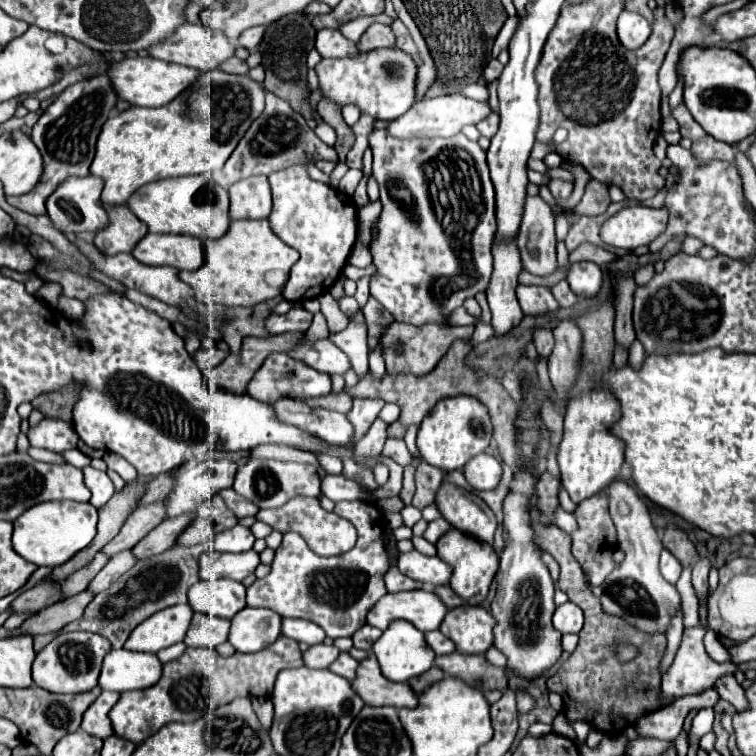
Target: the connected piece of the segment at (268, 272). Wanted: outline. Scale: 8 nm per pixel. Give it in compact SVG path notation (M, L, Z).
M233 220L225 236L217 240L207 240L203 246L205 246L205 264L197 272L179 272L179 278L187 282L193 290L197 290L203 302L221 306L255 306L259 302L279 296L289 278L291 266L299 258L299 252L295 248L287 246L279 236L275 236L267 220Z

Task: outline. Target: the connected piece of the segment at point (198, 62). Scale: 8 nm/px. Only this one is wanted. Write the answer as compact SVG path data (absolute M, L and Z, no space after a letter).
M183 24L177 28L177 32L167 38L163 44L155 44L149 48L149 54L153 58L171 62L171 64L181 64L187 68L195 68L199 72L207 72L207 70L215 70L219 68L225 60L229 60L231 56L235 56L235 44L231 40L225 38L223 32L217 32L213 28L205 28L203 24Z

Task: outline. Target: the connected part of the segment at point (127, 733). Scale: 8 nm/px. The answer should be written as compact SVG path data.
M279 636L271 646L255 654L235 652L231 658L221 658L217 650L209 648L187 648L181 658L163 666L163 676L155 686L121 694L119 702L109 712L113 732L133 744L141 744L161 726L169 722L193 722L237 696L267 696L273 692L279 670L299 668L301 664L303 658L299 646L287 636Z

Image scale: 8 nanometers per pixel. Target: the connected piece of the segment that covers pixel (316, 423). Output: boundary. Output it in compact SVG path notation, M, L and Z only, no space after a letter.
M293 398L275 400L269 406L273 408L275 416L281 418L283 422L301 428L311 436L317 436L327 444L345 446L353 438L353 426L339 412L325 408L309 408L305 402Z

